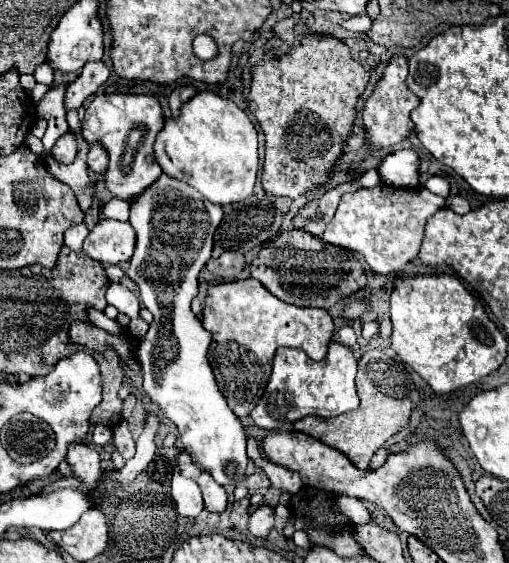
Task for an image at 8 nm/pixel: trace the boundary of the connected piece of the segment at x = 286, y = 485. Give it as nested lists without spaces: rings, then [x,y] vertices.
[[[253,438],[247,442],[247,452],[249,452],[249,458],[253,458],[255,464],[263,468],[263,472],[267,474],[267,478],[269,478],[273,488],[279,488],[281,492],[289,492],[289,494],[297,494],[299,492],[299,488],[303,486],[301,478],[295,472],[291,472],[291,470],[283,470],[277,464],[269,464],[269,460],[265,460],[259,454],[257,442]]]

